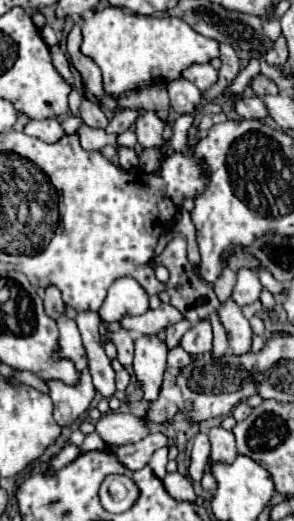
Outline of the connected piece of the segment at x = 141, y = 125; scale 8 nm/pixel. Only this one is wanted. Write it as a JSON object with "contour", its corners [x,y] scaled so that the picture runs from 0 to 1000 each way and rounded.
{"contour":[[[503,213],[463,228],[463,259],[469,274],[483,282],[544,282],[551,278],[551,255],[565,236],[531,221],[531,213]]]}

